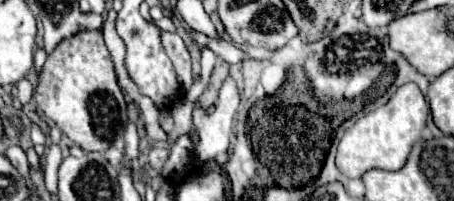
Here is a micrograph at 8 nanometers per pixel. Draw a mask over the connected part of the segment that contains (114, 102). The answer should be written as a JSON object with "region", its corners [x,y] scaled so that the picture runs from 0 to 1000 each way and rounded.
{"region":[[[176,154],[128,214],[106,274],[75,453],[75,502],[185,751],[233,751],[273,672],[282,602],[273,463],[256,403],[225,154]]]}

